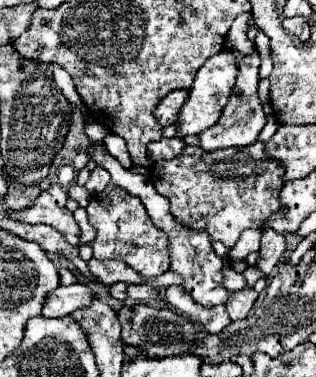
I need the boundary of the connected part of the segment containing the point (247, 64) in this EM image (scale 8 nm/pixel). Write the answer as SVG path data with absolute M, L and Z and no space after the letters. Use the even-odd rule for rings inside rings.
M244 55L242 61L238 63L238 77L236 85L232 89L232 95L222 111L220 121L210 127L206 133L200 133L200 147L204 151L216 151L216 149L226 149L226 147L246 147L258 139L258 133L262 131L266 123L266 115L262 111L262 103L256 95L258 91L258 67L260 67L260 55Z

